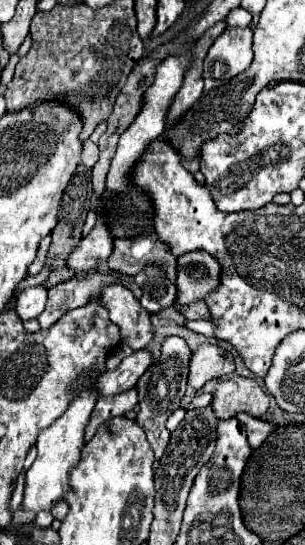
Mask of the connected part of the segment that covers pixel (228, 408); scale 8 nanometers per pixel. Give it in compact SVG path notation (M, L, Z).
M231 376L217 384L211 400L211 408L219 420L247 412L255 418L261 418L269 408L269 396L253 378Z

